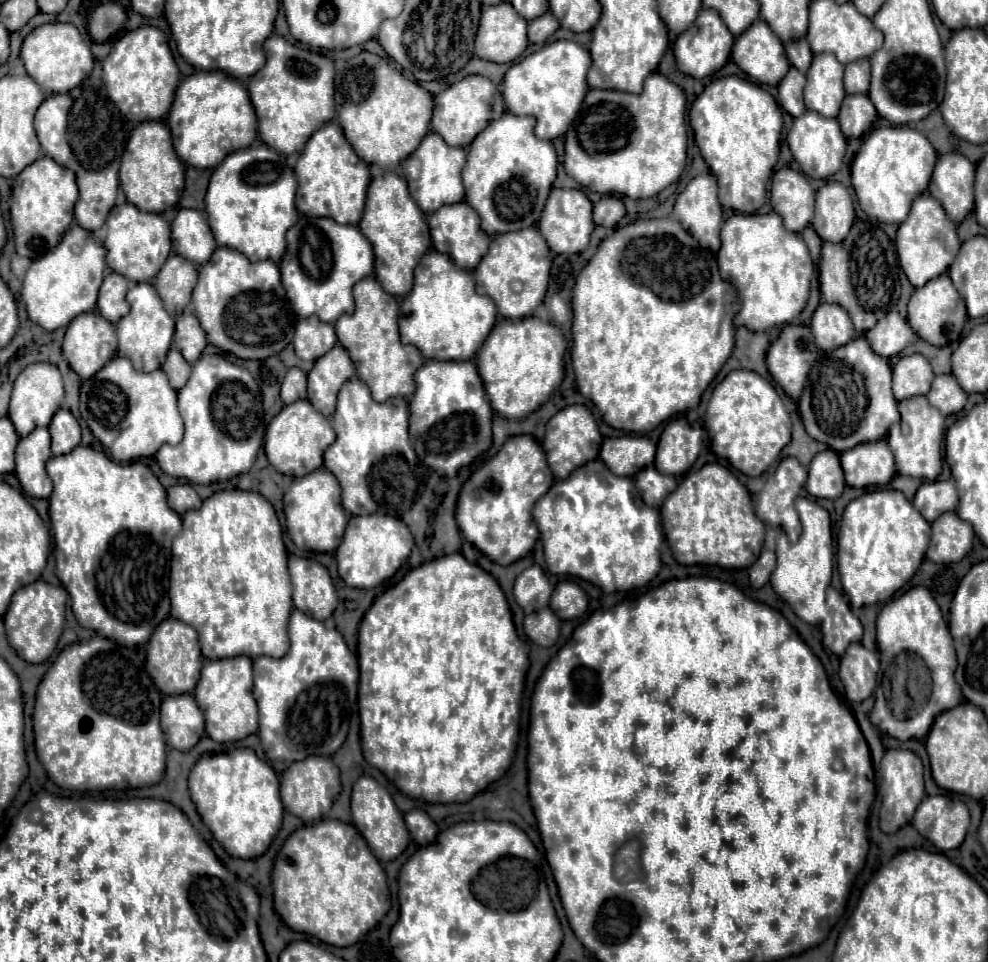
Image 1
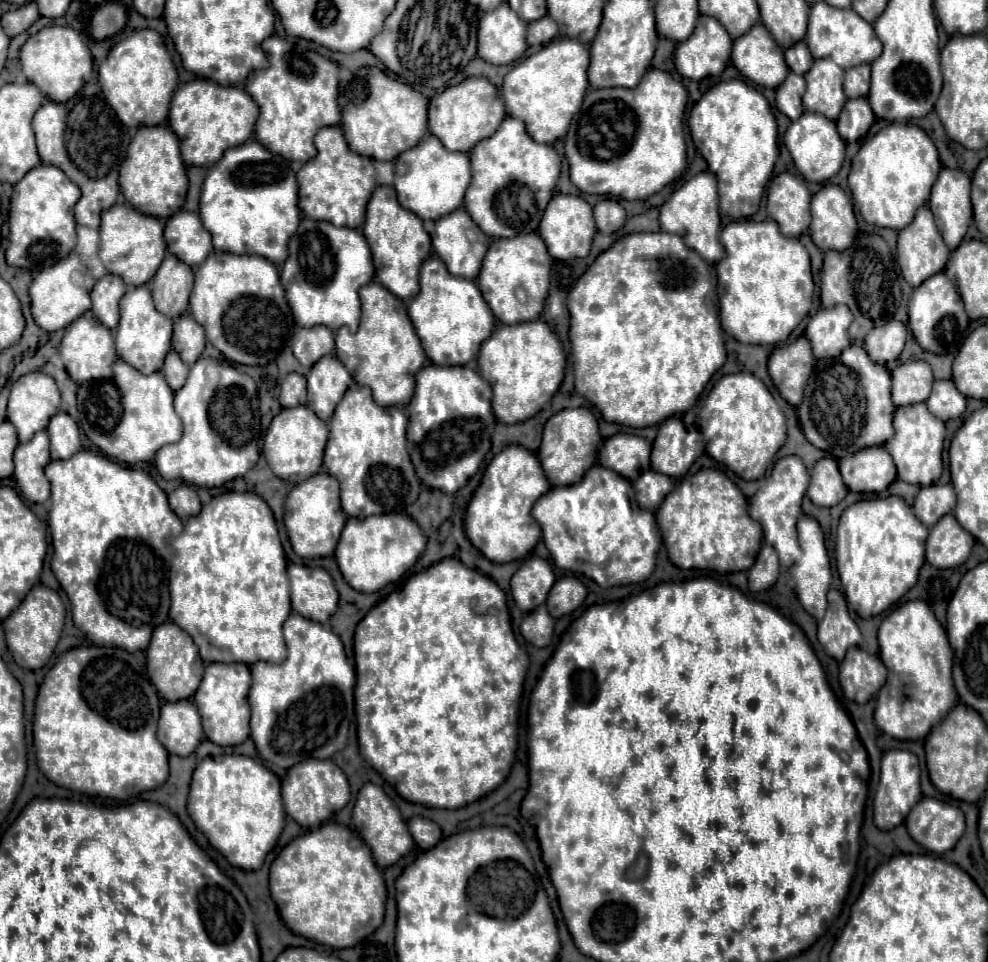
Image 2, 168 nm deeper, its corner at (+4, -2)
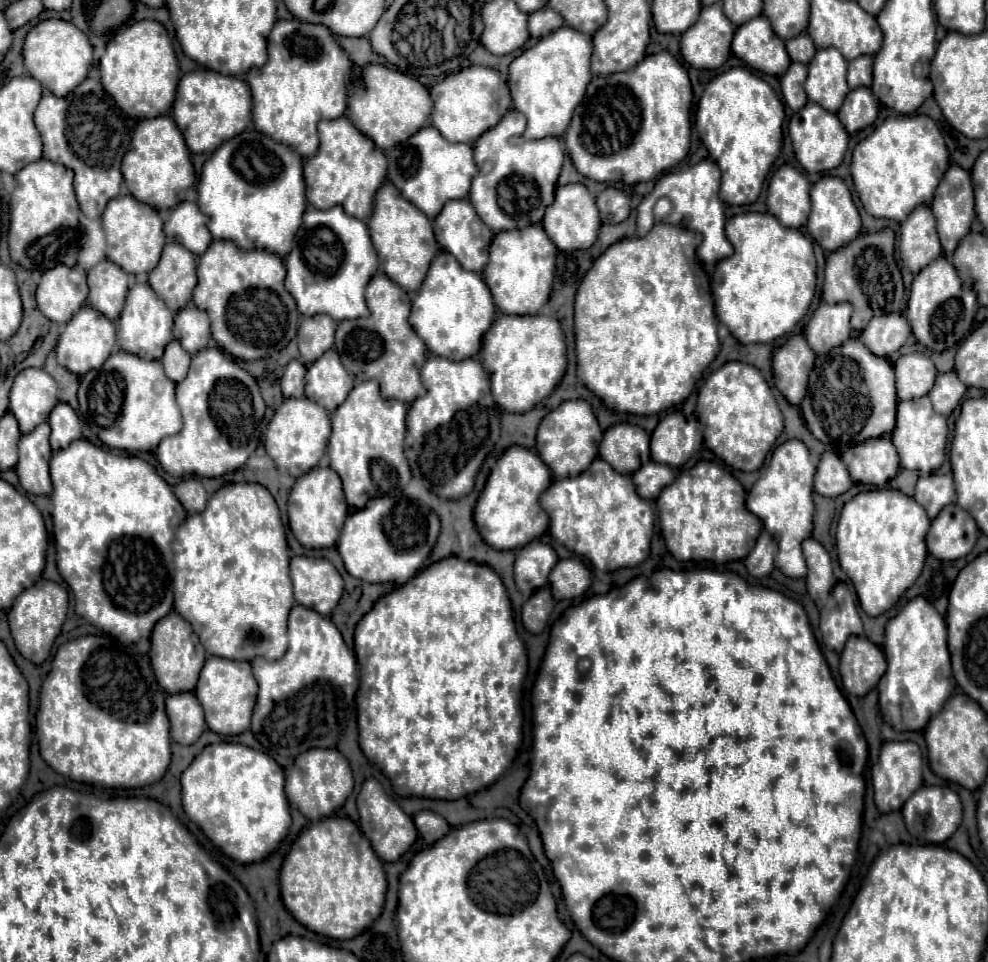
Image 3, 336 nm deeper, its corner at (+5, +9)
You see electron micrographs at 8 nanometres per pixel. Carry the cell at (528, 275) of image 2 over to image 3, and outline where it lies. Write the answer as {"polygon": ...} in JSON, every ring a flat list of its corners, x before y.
{"polygon":[[531,224,515,232,495,234,489,248,489,264,485,268,485,282,491,288,493,300,501,312,519,312,519,316,531,312,537,314,549,300,555,276,557,248,543,232,541,224]]}

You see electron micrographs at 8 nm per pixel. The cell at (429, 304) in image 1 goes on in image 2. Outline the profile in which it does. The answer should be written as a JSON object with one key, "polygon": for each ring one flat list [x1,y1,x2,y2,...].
{"polygon":[[428,257,420,267,420,291,408,305,408,317,412,319,412,325,416,329,416,335,420,337,420,343,424,347,424,353,428,359,436,365,466,365,480,349,480,343,492,333,494,327,494,315,480,295,480,289,472,279,454,277,446,271,444,263,438,257]]}

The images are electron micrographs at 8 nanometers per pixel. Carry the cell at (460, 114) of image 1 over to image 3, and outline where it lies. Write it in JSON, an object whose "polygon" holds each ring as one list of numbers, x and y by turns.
{"polygon":[[469,66,457,74,449,74,445,80,437,82,431,88,431,98,435,104,431,124,449,142,465,144,473,144,483,132,493,128,513,108,507,80,497,70,485,66]]}

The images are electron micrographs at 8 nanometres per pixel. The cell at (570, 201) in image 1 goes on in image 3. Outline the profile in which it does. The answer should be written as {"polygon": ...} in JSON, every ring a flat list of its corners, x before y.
{"polygon":[[567,184,559,186,555,192,555,202,547,208,543,216,543,228,551,242,559,250,585,250,591,248,597,240,601,220,595,206,595,196,583,184]]}

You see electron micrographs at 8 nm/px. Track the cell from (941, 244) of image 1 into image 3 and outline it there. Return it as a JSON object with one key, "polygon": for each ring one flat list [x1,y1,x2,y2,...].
{"polygon":[[921,204,901,222,901,240,899,254,913,274,923,270,931,260,941,256,941,244,935,230,935,218,931,216,929,206]]}

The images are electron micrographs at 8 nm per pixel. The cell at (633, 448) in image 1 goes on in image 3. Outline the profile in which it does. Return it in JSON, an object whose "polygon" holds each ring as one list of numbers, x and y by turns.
{"polygon":[[617,424,605,430,599,444,599,456,607,460,617,472,633,474,649,460,649,436,643,428,633,424]]}

